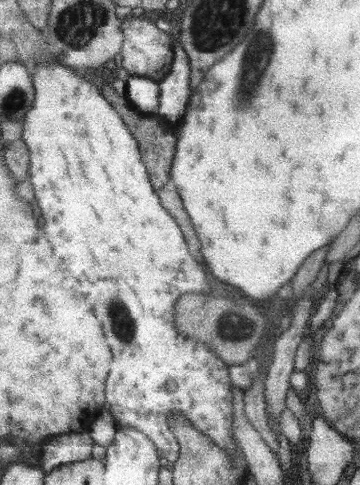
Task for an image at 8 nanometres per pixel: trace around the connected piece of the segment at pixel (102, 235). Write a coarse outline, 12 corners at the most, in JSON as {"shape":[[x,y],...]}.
{"shape":[[38,59],[44,228],[114,348],[106,396],[172,464],[225,448],[228,364],[182,334],[206,270],[98,86]]}

